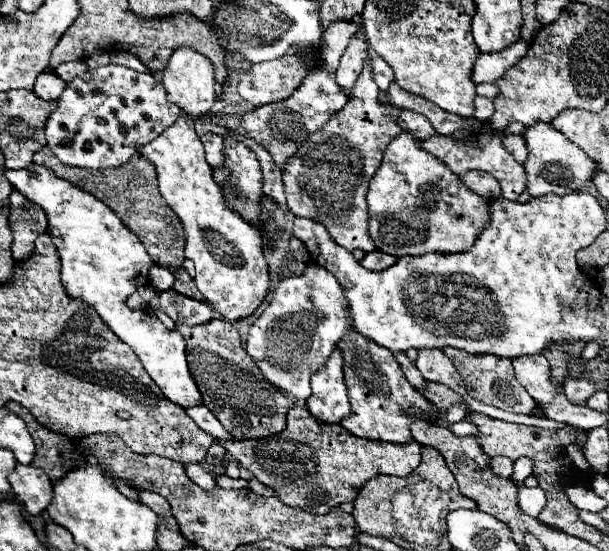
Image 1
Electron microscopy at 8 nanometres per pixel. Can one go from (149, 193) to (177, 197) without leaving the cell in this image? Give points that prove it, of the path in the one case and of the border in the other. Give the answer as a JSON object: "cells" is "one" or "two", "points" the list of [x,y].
{"cells":"two","points":[[140,153],[154,164],[160,193],[163,195],[165,202],[175,211],[175,214],[179,216],[183,223],[186,234],[186,258]]}

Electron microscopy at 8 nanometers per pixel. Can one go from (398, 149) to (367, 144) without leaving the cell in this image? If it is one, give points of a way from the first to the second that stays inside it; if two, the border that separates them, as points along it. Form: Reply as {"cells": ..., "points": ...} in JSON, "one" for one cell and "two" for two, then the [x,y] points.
{"cells":"two","points":[[368,225],[369,215],[366,195],[371,178],[379,169],[385,150],[402,131]]}

